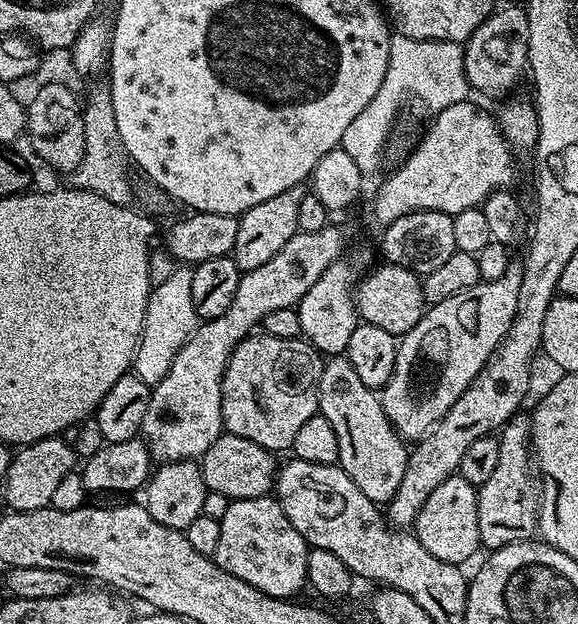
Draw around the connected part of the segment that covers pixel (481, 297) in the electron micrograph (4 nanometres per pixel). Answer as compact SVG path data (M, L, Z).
M511 261L506 272L496 281L480 281L472 285L472 289L464 289L444 301L433 304L423 311L420 321L408 334L397 340L398 352L396 365L392 369L392 377L386 386L381 388L382 408L394 431L404 441L417 441L426 438L433 427L456 405L460 393L472 385L476 373L484 369L484 361L492 357L492 349L500 345L504 333L508 333L508 325L512 325L512 317L516 317L516 301L520 297L520 281L522 268Z

